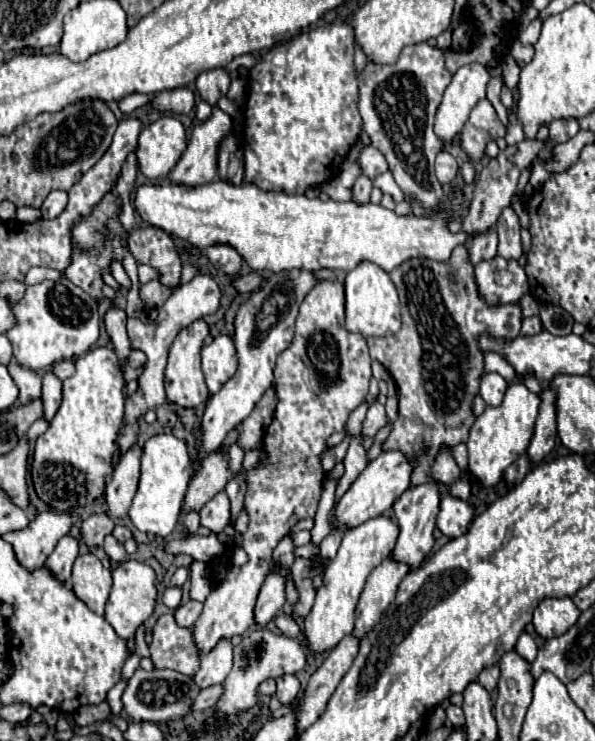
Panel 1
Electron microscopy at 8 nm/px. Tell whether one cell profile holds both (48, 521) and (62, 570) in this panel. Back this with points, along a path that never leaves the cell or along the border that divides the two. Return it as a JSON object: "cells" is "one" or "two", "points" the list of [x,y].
{"cells":"two","points":[[44,567],[47,558],[53,553],[53,550],[55,549],[55,546],[59,543],[59,540],[63,538],[63,536],[68,535]]}

